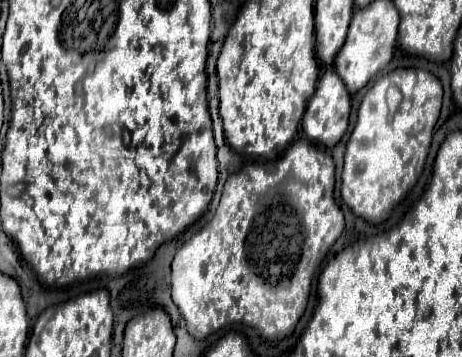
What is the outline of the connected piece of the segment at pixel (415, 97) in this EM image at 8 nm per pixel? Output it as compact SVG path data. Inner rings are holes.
M396 68L376 80L366 92L358 110L356 128L346 144L340 188L342 200L356 216L374 224L386 220L390 210L416 184L428 156L440 106L442 84L432 72L422 68ZM390 86L396 86L402 94L402 102L396 112L386 104L386 92Z

